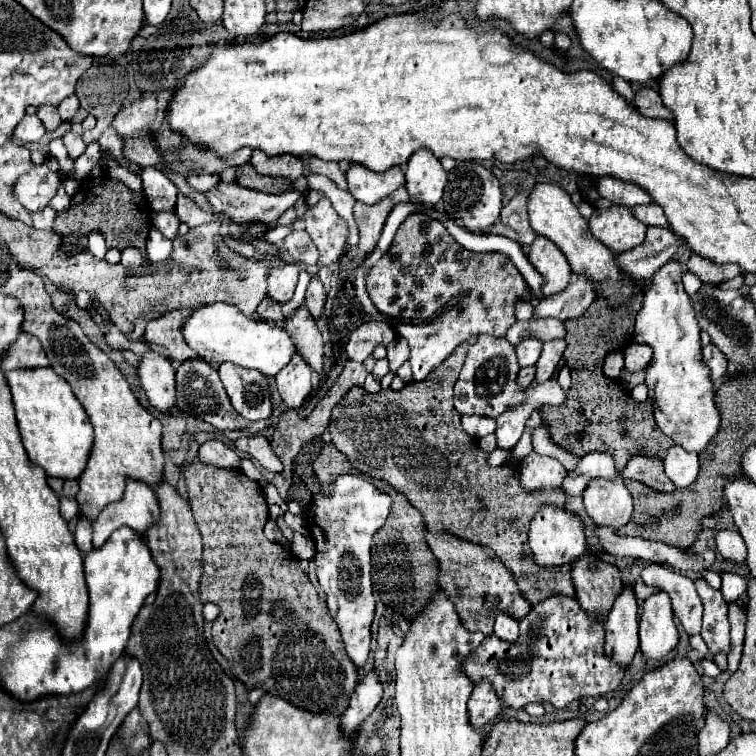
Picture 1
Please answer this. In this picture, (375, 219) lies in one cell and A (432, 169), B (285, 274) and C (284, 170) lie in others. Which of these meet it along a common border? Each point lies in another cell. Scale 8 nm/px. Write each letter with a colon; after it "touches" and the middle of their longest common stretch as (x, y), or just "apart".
A: touches (407, 192)
B: apart
C: apart

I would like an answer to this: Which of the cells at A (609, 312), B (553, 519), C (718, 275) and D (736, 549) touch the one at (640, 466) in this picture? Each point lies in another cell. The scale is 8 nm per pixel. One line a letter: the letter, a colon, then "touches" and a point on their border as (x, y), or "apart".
A: touches (642, 454)
B: apart
C: apart
D: apart

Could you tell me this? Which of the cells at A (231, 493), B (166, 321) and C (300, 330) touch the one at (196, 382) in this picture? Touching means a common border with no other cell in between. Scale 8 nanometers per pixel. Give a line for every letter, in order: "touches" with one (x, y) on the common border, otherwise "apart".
A: apart
B: touches (189, 359)
C: apart

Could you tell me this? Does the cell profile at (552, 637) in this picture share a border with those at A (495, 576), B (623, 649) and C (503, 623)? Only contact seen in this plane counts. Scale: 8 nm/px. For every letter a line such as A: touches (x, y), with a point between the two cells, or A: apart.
A: touches (526, 613)
B: touches (608, 652)
C: touches (507, 640)

